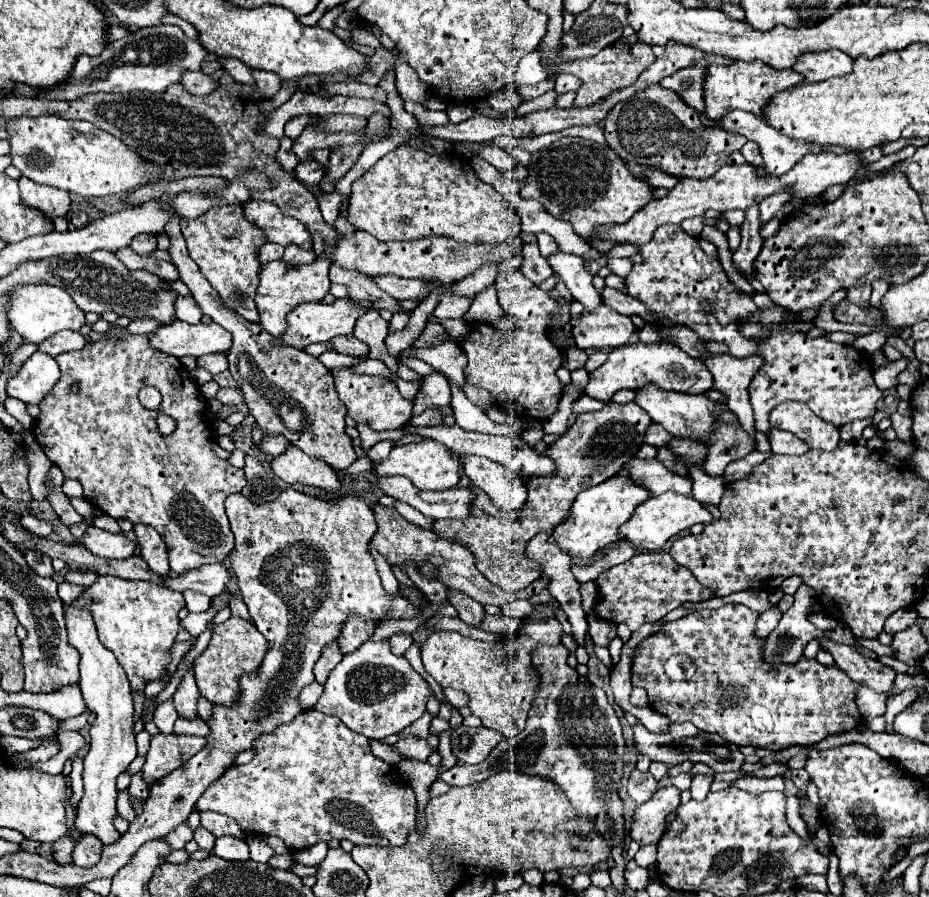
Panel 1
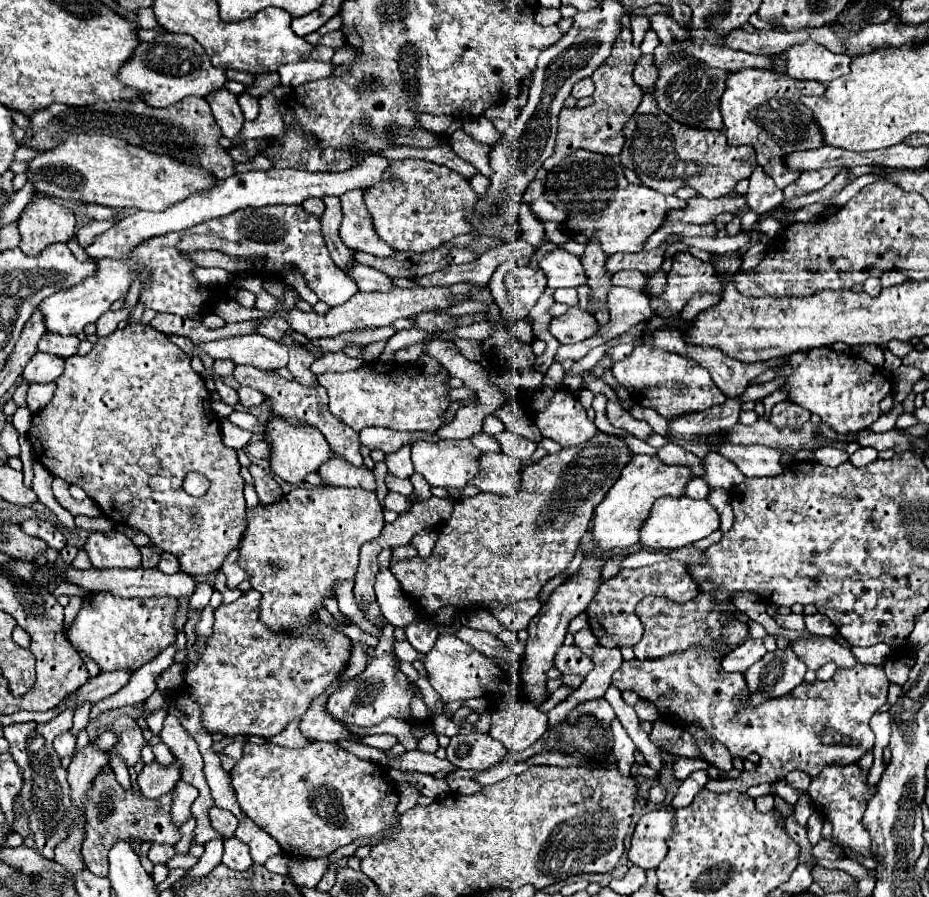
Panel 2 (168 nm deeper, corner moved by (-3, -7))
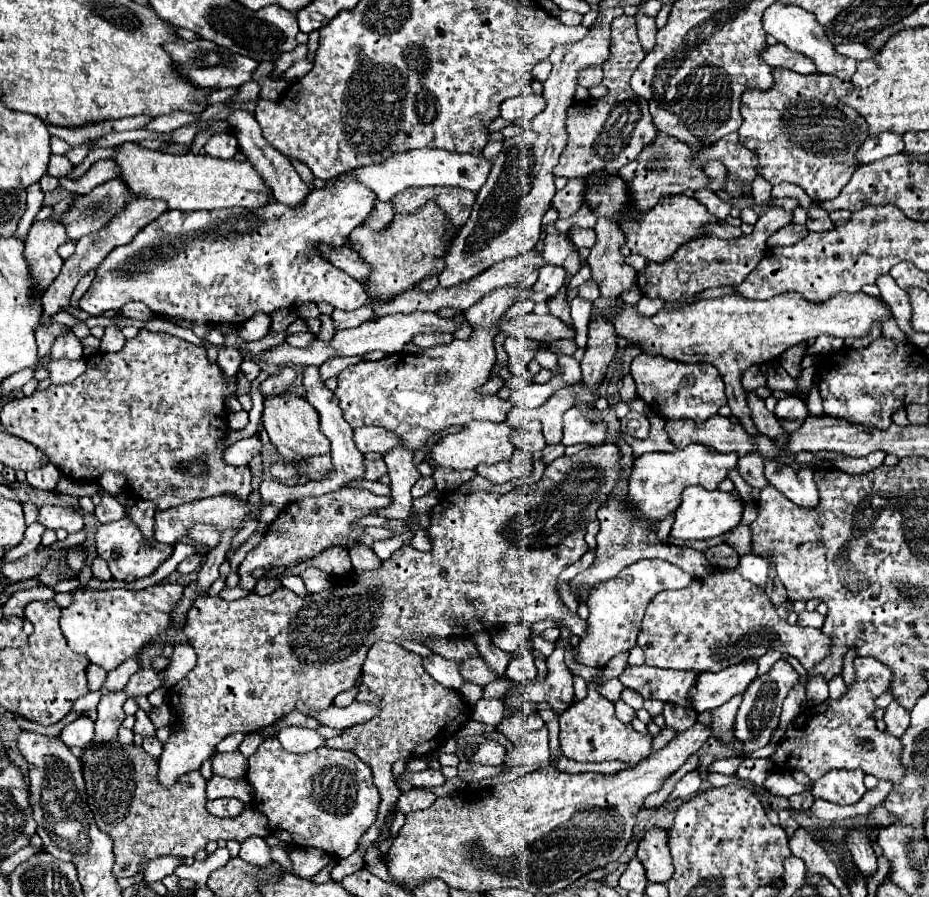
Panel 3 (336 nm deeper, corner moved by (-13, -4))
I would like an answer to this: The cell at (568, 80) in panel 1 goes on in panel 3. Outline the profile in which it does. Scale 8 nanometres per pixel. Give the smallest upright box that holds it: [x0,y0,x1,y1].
[577,66,603,88]

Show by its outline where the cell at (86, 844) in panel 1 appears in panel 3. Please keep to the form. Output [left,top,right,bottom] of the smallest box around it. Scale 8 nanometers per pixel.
[79,738,271,878]

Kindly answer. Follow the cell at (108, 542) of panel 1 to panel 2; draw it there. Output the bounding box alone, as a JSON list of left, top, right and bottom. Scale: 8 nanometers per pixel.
[85,531,141,569]

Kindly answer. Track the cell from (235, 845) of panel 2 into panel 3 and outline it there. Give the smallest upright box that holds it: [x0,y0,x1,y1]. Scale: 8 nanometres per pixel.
[239,836,271,866]

